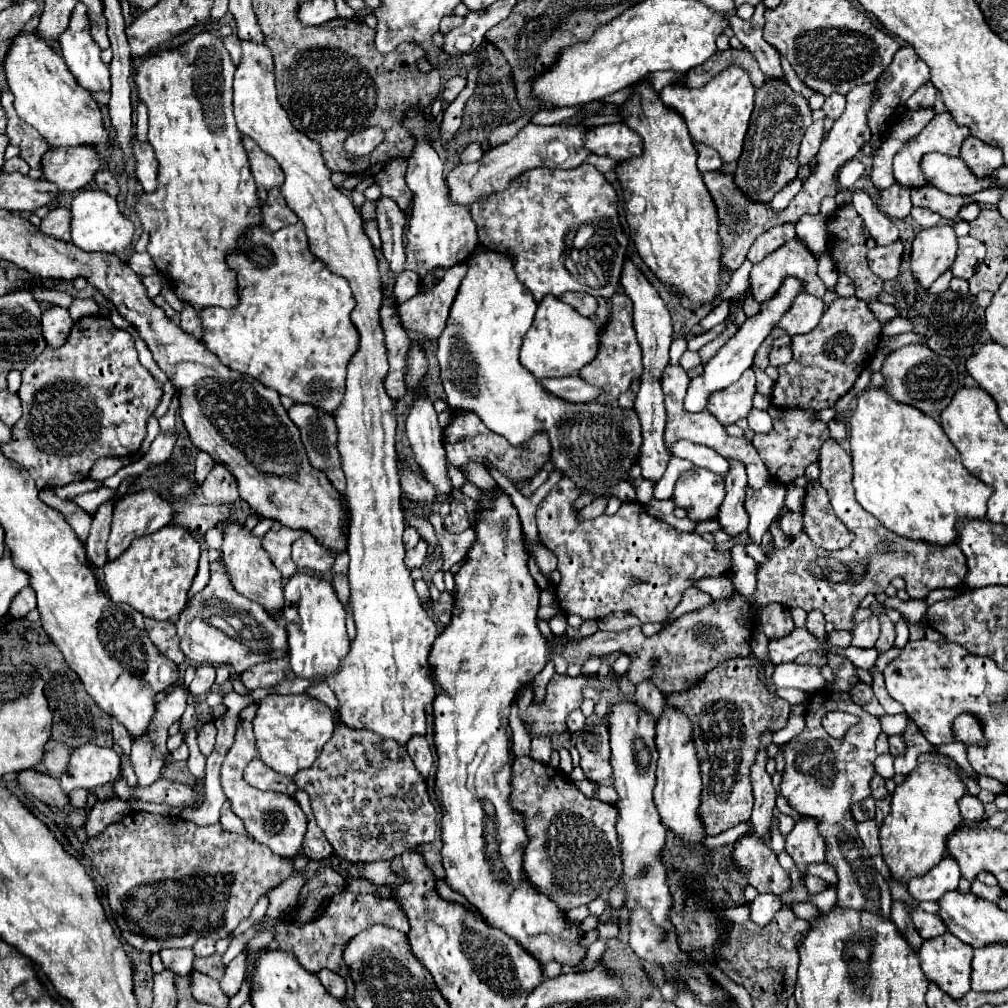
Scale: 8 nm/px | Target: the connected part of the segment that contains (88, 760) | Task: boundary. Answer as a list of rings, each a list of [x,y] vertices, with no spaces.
[[[86,743],[72,751],[60,785],[66,793],[74,789],[92,789],[112,783],[120,771],[120,755],[114,749]]]

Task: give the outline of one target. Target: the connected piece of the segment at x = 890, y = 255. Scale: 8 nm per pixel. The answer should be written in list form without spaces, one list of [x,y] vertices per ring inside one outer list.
[[[898,239],[896,243],[890,243],[890,247],[880,247],[876,245],[874,249],[868,251],[868,263],[870,269],[882,279],[894,279],[900,269],[900,259],[902,259],[902,241]]]

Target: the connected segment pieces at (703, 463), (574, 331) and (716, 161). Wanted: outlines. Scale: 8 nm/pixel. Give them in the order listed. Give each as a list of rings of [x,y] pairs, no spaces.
[[[674,443],[672,453],[676,457],[688,459],[694,463],[694,467],[706,467],[708,471],[714,471],[718,475],[724,475],[728,471],[728,461],[718,455],[714,449],[696,445],[696,443]]]
[[[548,295],[548,299],[542,299],[538,303],[534,323],[522,339],[520,363],[536,379],[568,377],[568,373],[576,375],[584,365],[588,365],[596,357],[598,335],[600,329],[588,317],[582,317],[580,313],[572,311],[572,307],[564,305],[564,301],[552,299],[552,295]]]
[[[698,147],[698,169],[702,173],[718,171],[720,167],[722,167],[722,161],[712,147]]]

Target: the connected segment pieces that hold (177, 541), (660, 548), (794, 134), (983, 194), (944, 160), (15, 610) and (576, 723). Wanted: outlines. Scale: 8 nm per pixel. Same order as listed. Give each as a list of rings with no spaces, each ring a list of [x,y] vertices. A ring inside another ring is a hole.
[[[166,525],[148,537],[134,539],[118,559],[104,565],[108,595],[114,603],[128,603],[156,621],[172,619],[180,615],[188,603],[188,591],[198,569],[198,559],[198,539],[182,527]]]
[[[562,477],[552,489],[550,493],[546,495],[546,499],[538,505],[538,511],[536,511],[536,521],[538,521],[538,533],[540,533],[540,543],[544,547],[548,547],[556,557],[558,557],[558,571],[562,573],[562,581],[556,585],[556,599],[558,599],[558,605],[560,605],[560,611],[566,613],[566,615],[580,615],[582,619],[604,619],[606,615],[610,613],[616,613],[616,611],[624,611],[624,613],[632,613],[636,615],[642,623],[662,623],[668,619],[668,615],[672,613],[672,609],[680,603],[682,595],[686,589],[690,587],[696,587],[698,581],[706,579],[706,577],[724,577],[732,571],[732,555],[730,555],[730,549],[726,551],[720,551],[716,549],[714,543],[708,543],[704,541],[700,535],[694,535],[694,533],[682,533],[678,529],[674,529],[672,525],[668,525],[666,521],[662,519],[656,519],[652,517],[640,503],[636,501],[626,501],[622,503],[622,507],[618,509],[618,513],[614,515],[600,515],[596,519],[580,519],[578,517],[578,509],[574,507],[576,499],[580,497],[580,491],[576,491],[576,483],[572,483],[572,479],[568,477]]]
[[[766,81],[764,87],[756,91],[756,105],[744,139],[744,151],[734,173],[736,187],[748,195],[748,199],[756,203],[770,203],[772,197],[796,177],[798,145],[810,123],[812,111],[808,101],[796,95],[786,81]]]
[[[994,189],[980,191],[980,193],[976,193],[976,195],[970,195],[970,199],[978,201],[978,203],[992,203],[992,205],[996,205],[996,203],[998,203],[998,197],[1000,197],[1000,193],[996,193]]]
[[[942,153],[924,155],[920,169],[924,171],[928,185],[934,185],[948,195],[970,195],[992,185],[990,177],[976,179],[958,157],[948,157]]]
[[[26,587],[24,591],[20,591],[20,593],[14,597],[14,601],[12,601],[12,605],[10,605],[10,615],[12,615],[14,619],[22,619],[22,617],[26,617],[28,611],[32,611],[34,607],[36,607],[36,593],[34,593],[30,587]]]
[[[576,709],[576,711],[574,711],[574,715],[570,715],[570,717],[568,717],[568,729],[570,729],[572,733],[576,733],[576,731],[584,729],[584,725],[586,725],[586,719],[584,719],[582,711],[580,711],[580,709]]]

